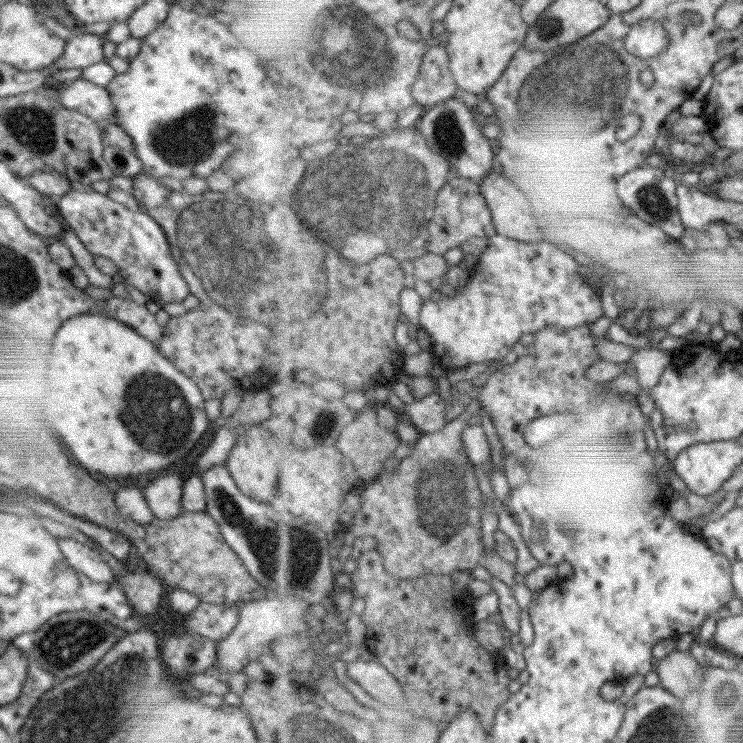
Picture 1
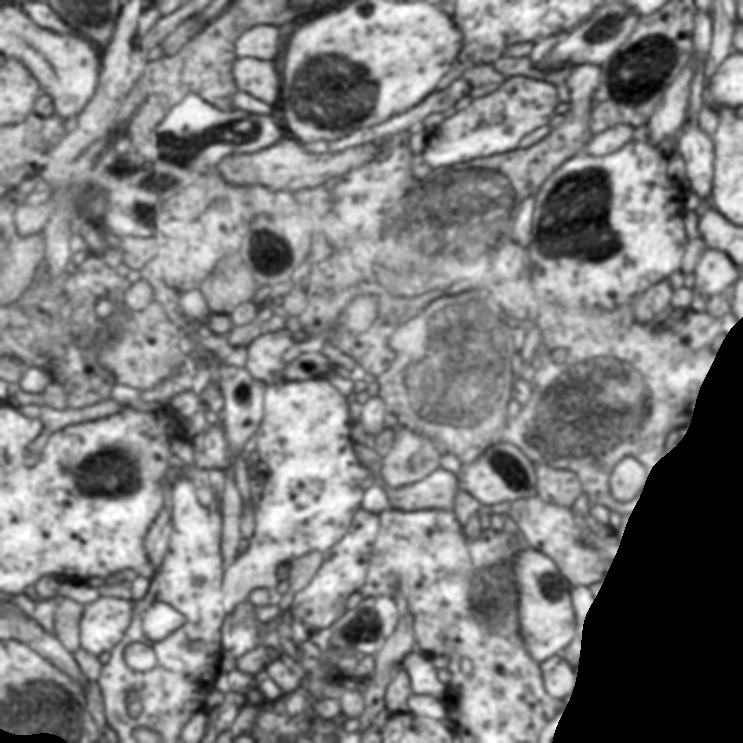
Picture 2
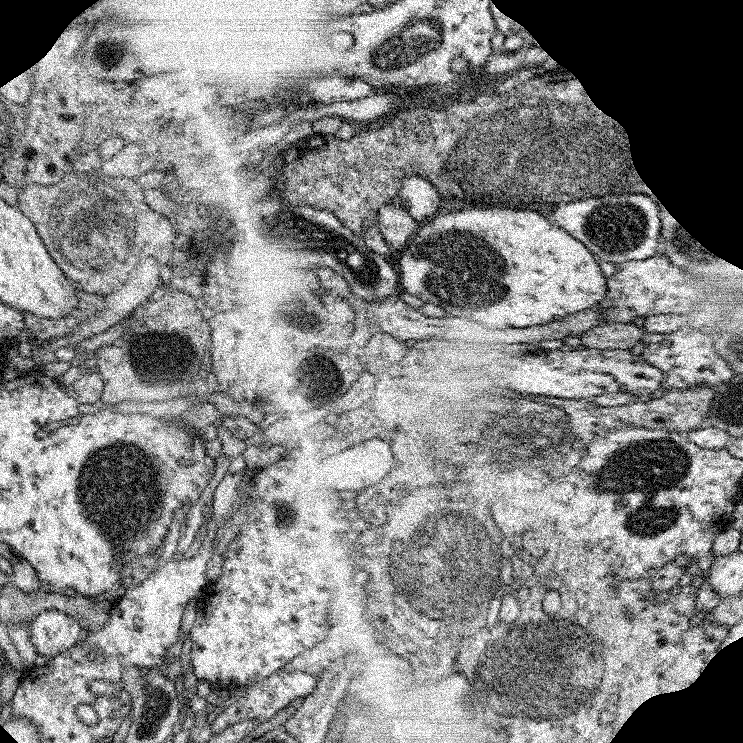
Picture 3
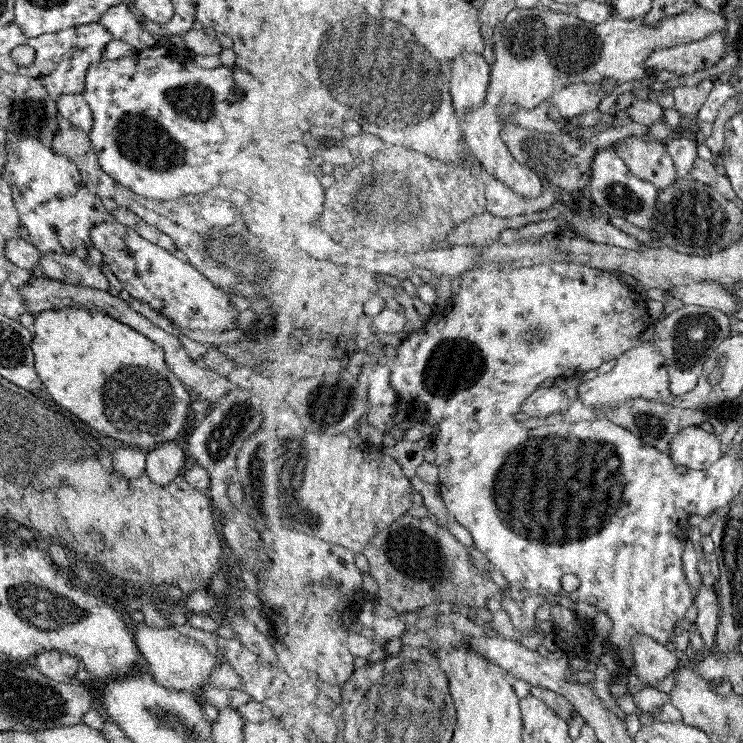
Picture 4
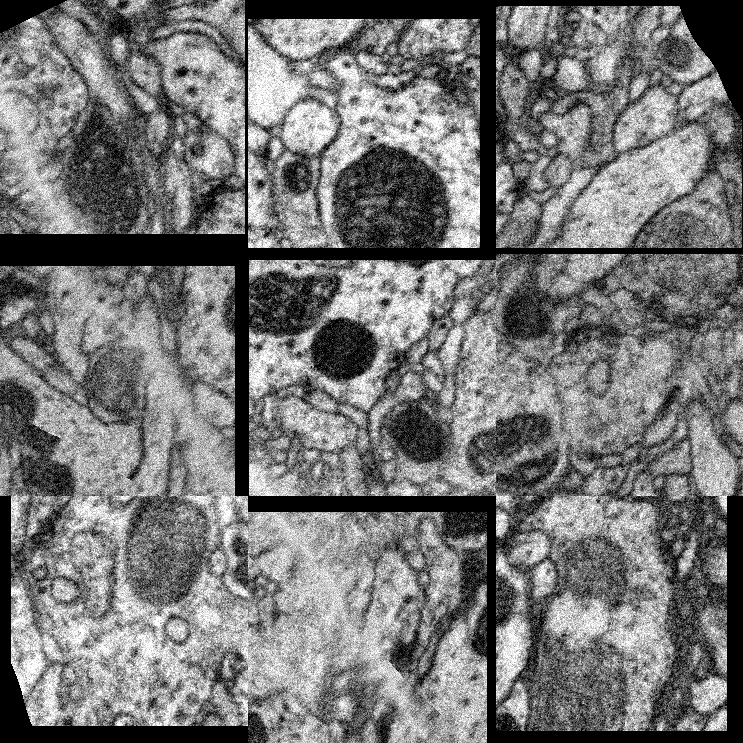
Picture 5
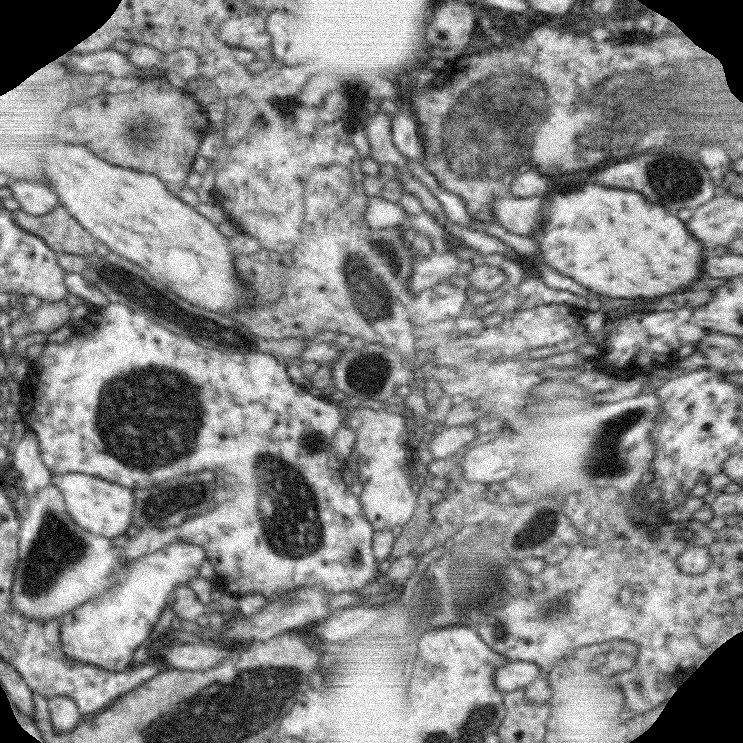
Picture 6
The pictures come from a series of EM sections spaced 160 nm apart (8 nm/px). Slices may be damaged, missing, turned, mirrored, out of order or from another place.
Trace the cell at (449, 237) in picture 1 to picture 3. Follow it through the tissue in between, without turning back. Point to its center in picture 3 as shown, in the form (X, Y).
(306, 727)

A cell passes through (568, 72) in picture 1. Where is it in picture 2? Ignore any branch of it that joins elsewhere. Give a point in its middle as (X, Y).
(459, 593)

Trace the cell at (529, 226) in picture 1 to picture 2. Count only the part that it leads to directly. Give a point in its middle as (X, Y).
(439, 492)

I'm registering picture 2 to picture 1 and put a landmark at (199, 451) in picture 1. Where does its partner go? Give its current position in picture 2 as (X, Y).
(277, 118)

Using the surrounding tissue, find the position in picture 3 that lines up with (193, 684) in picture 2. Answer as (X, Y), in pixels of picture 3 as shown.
(96, 728)

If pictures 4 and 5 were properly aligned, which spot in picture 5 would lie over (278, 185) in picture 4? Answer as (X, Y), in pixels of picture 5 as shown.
(290, 632)

